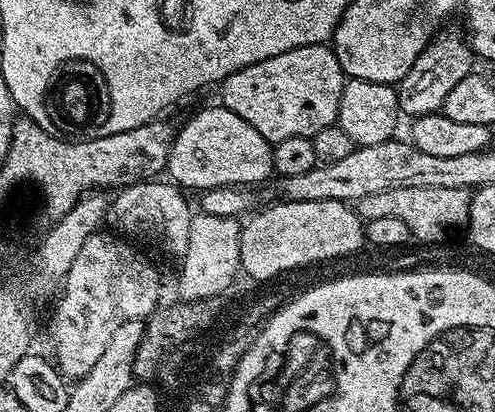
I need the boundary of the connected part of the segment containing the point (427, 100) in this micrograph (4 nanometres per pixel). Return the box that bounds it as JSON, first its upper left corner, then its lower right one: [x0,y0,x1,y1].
[397,30,477,116]

